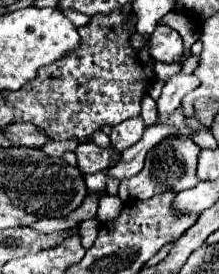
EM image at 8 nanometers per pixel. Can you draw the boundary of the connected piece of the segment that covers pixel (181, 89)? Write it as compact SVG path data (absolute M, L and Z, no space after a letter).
M182 72L174 74L166 82L166 86L162 90L162 96L158 100L158 120L156 122L158 124L166 122L170 112L174 112L180 106L182 98L194 88L198 88L198 78L194 78L194 74L182 74Z

